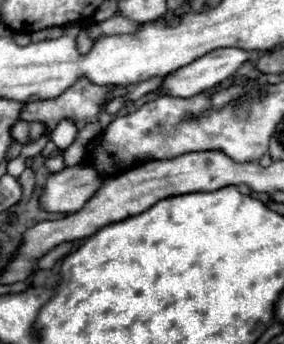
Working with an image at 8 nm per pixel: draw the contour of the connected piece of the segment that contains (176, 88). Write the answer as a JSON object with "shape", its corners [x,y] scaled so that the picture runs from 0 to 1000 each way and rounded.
{"shape":[[[856,140],[750,145],[595,215],[567,244],[567,262],[588,267],[595,279],[630,279],[630,285],[694,279],[701,267],[750,256],[771,238],[813,227],[877,169],[884,151]]]}

